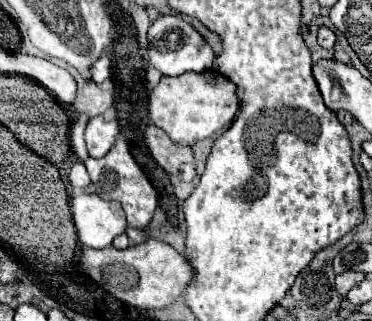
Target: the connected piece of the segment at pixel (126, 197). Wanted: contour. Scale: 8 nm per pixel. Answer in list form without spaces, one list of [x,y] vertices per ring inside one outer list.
[[[118,136],[114,148],[104,158],[86,158],[84,166],[88,168],[92,184],[96,186],[96,194],[104,200],[116,200],[122,204],[130,228],[146,228],[148,226],[148,222],[152,220],[152,214],[156,210],[156,204],[158,204],[158,194],[152,188],[146,174],[142,172],[142,168],[132,158],[128,144],[124,142],[124,136]]]

